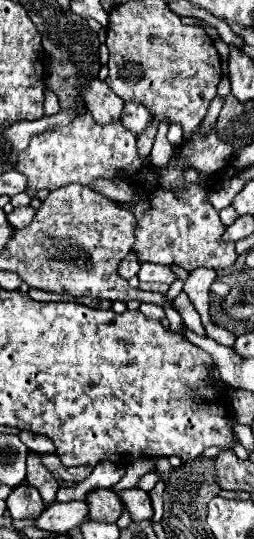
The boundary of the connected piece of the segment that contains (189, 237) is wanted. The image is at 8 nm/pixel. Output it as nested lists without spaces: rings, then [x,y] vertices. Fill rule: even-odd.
[[[86,110],[68,126],[32,136],[28,148],[18,156],[16,170],[28,178],[28,190],[34,192],[52,192],[68,184],[94,188],[96,178],[124,180],[138,190],[136,202],[120,206],[128,208],[136,216],[136,242],[132,246],[132,252],[138,256],[140,264],[176,264],[186,268],[188,272],[200,266],[224,270],[234,266],[238,254],[234,242],[222,240],[226,226],[220,222],[218,210],[214,210],[208,202],[208,190],[210,184],[218,182],[224,168],[230,166],[232,156],[234,148],[218,138],[216,126],[212,126],[208,134],[202,134],[202,126],[198,126],[194,134],[184,142],[184,146],[178,146],[174,150],[170,162],[158,168],[150,162],[150,158],[142,158],[138,154],[136,134],[124,128],[120,120],[102,126],[94,122],[92,114]],[[188,168],[194,168],[206,180],[206,184],[190,184],[188,188],[184,188],[184,172]]]

